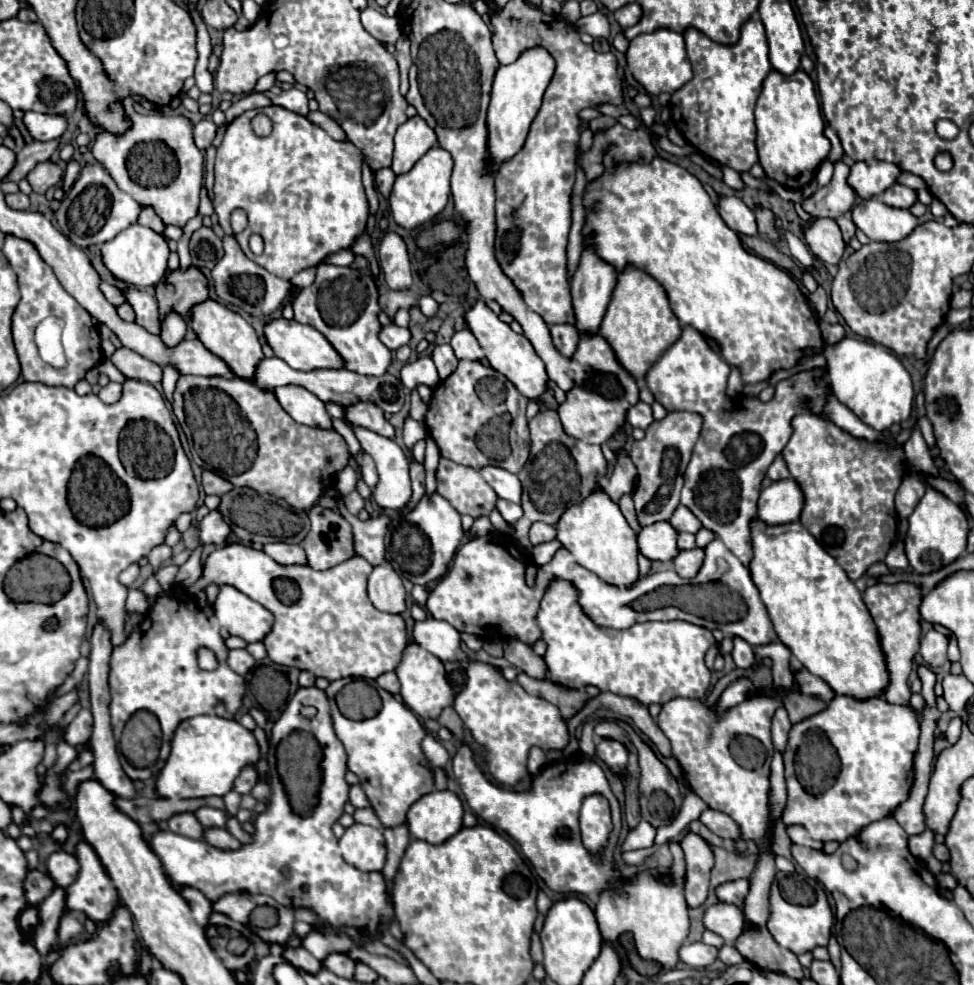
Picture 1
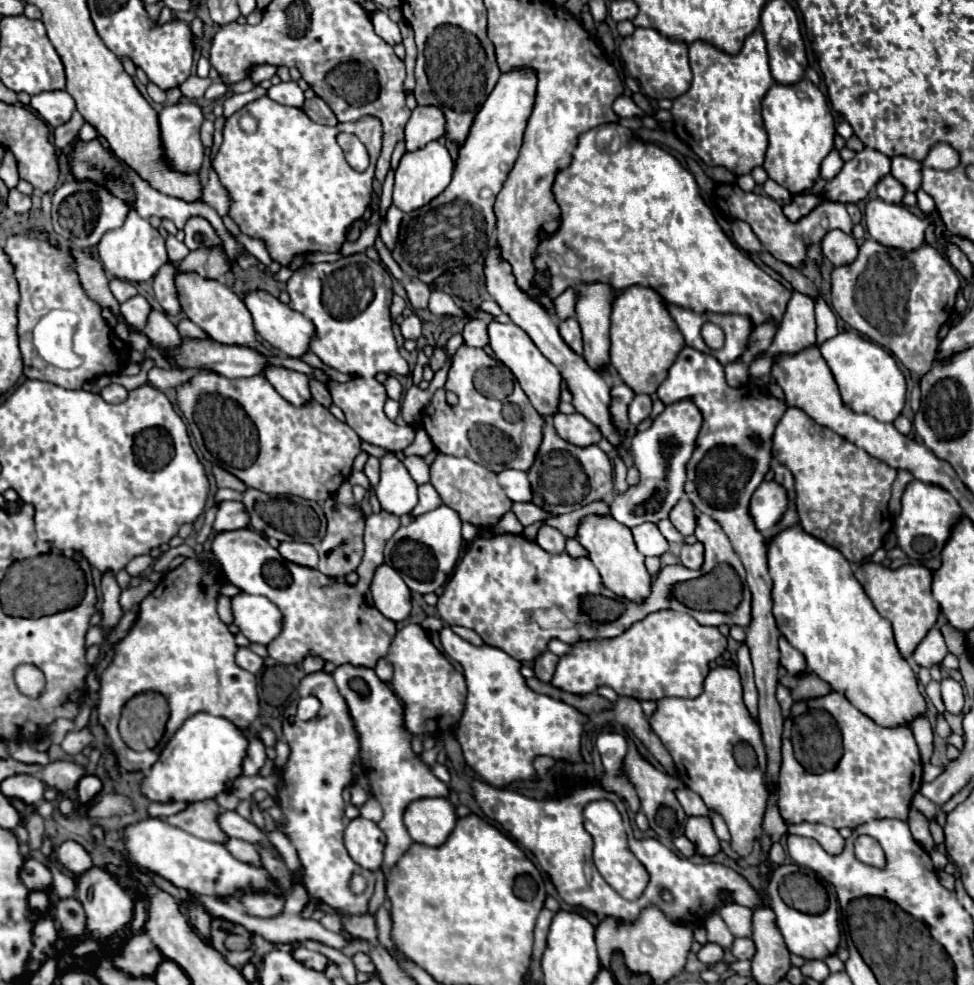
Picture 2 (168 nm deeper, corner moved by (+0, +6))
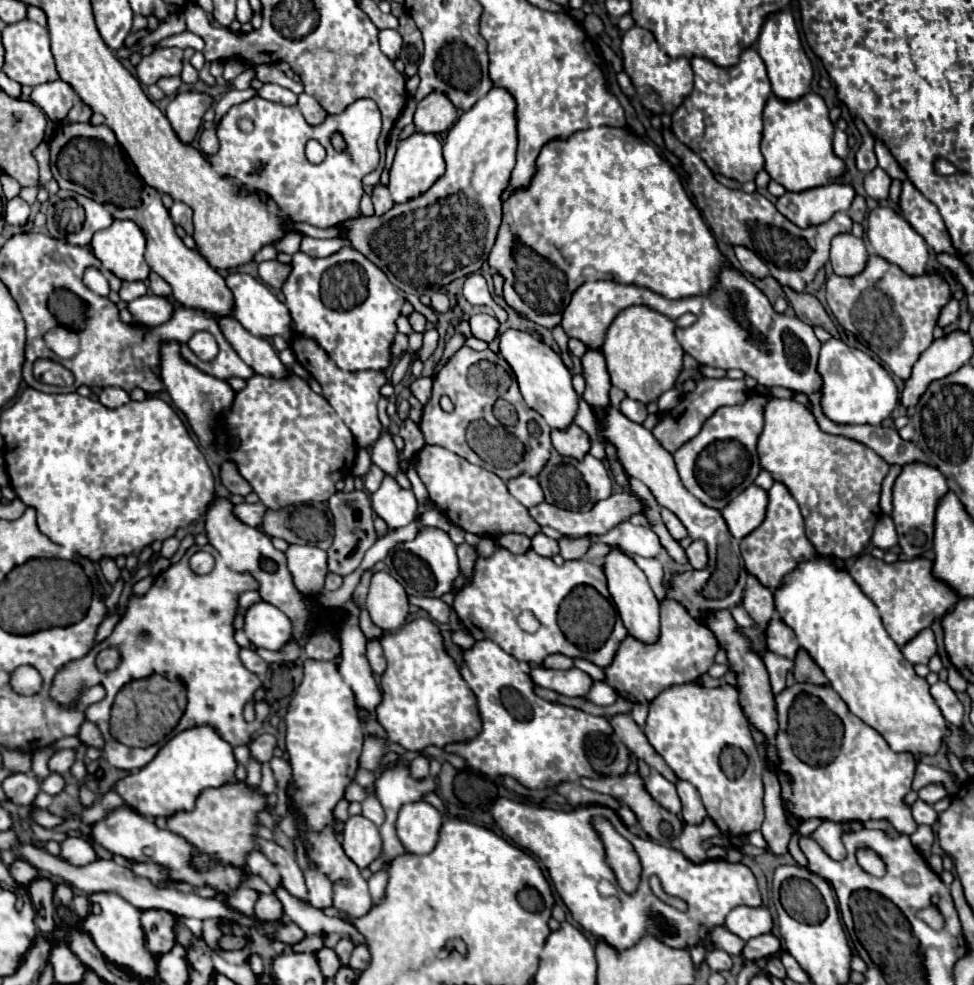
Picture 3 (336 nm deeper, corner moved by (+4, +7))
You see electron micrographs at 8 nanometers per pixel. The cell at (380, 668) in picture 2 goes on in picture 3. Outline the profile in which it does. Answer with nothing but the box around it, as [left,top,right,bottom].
[366,640,386,674]

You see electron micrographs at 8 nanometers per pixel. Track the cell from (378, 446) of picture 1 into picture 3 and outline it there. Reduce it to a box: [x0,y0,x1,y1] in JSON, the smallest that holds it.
[370,476,416,528]

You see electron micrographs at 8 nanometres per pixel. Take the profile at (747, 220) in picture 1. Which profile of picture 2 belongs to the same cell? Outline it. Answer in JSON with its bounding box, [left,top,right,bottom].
[732,219,762,253]

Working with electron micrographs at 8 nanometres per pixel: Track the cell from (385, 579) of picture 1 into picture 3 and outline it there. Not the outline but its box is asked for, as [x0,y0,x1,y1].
[364,572,408,632]

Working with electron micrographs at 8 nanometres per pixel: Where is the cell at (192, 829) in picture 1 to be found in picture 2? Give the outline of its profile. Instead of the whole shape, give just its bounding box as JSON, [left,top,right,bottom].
[168,799,228,843]

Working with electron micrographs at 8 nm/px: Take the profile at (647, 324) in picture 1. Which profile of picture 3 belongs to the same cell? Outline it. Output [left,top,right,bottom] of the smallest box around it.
[602,306,684,404]

